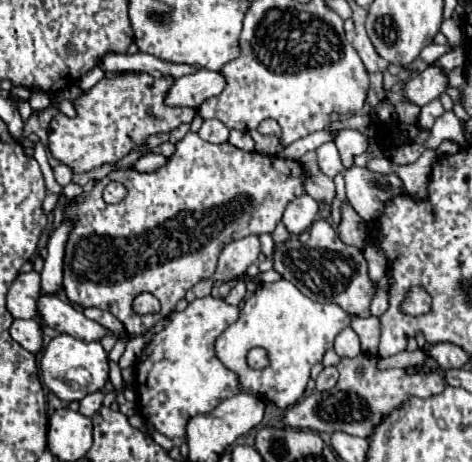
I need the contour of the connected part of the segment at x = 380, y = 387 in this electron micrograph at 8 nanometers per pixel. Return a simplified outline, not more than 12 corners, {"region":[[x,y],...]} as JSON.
{"region":[[361,352],[339,382],[283,412],[287,428],[367,438],[407,398],[445,380],[379,370]]}

